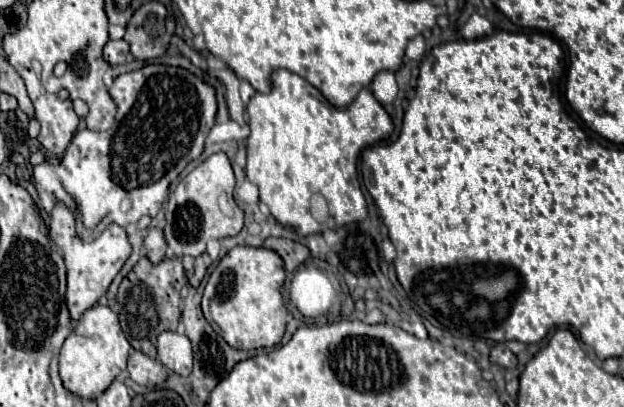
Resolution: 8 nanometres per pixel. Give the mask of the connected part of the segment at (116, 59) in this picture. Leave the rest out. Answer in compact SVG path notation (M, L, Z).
M109 40L107 46L103 48L103 58L111 66L123 64L127 60L127 54L129 54L129 44L125 40Z

